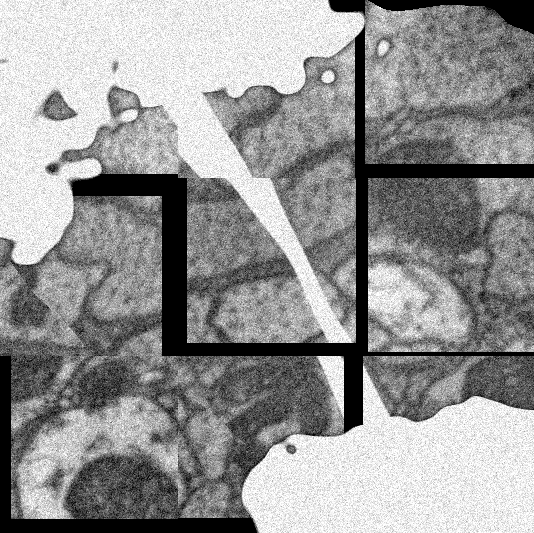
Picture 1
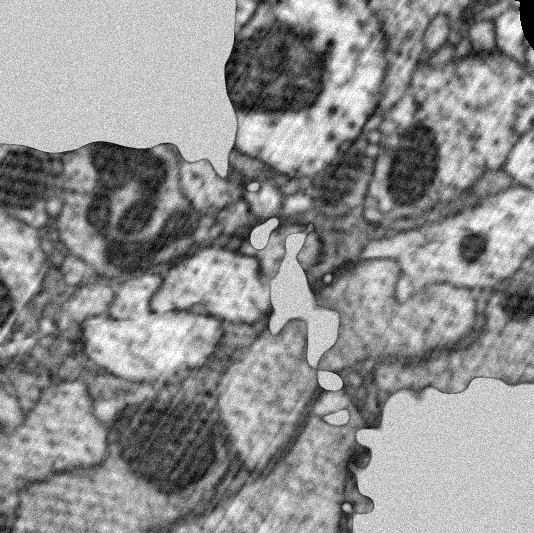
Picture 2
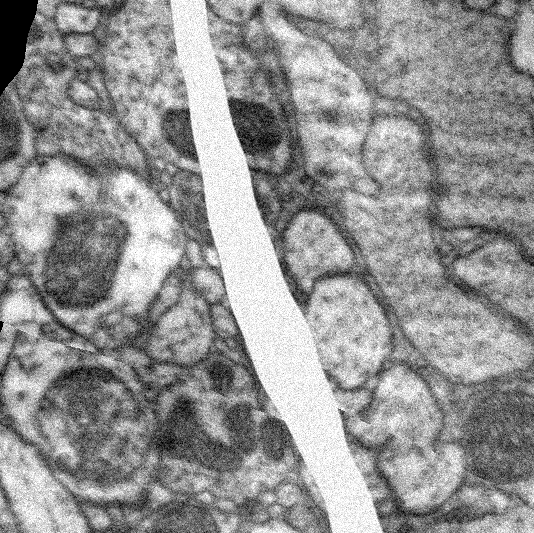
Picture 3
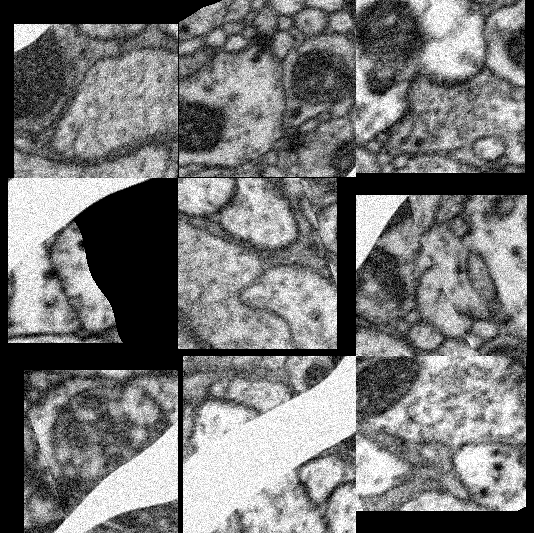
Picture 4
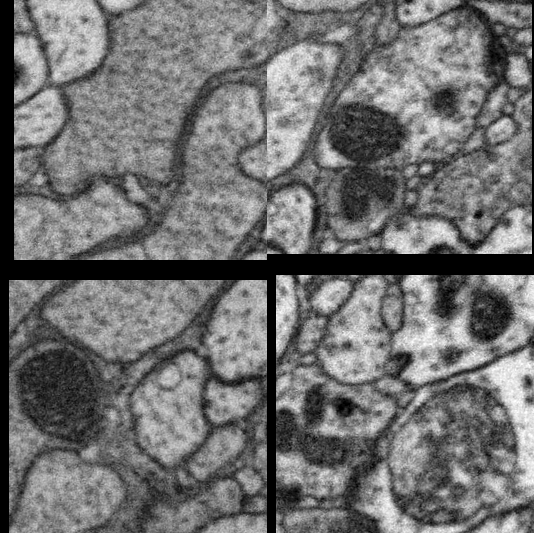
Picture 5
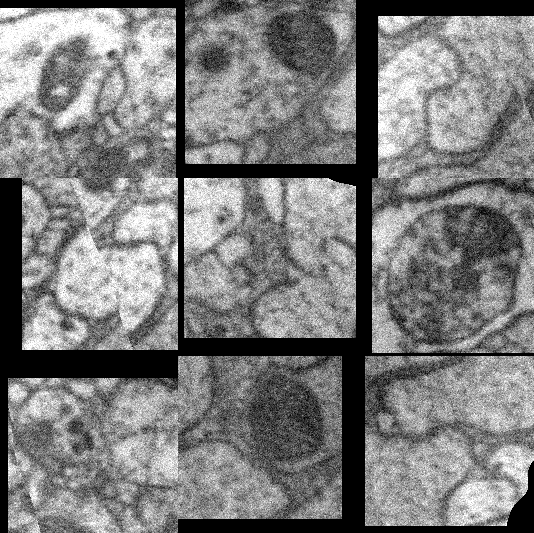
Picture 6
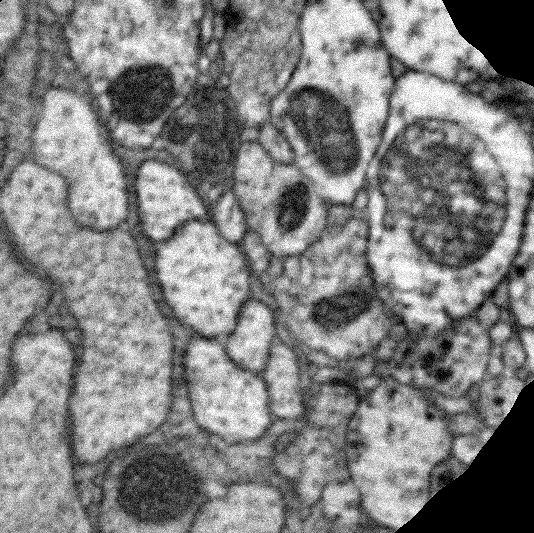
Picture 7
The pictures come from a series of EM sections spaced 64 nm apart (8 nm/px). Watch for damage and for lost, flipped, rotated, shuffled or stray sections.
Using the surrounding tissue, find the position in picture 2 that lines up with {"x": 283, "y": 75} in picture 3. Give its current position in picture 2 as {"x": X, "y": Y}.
{"x": 466, "y": 218}

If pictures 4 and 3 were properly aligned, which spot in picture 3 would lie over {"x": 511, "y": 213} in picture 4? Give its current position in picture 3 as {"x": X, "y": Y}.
{"x": 99, "y": 309}

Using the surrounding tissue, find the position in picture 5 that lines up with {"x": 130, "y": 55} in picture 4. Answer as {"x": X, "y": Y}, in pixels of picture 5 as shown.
{"x": 166, "y": 341}

